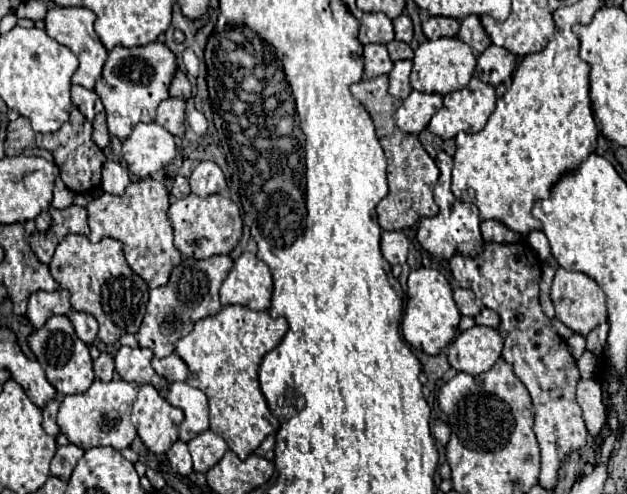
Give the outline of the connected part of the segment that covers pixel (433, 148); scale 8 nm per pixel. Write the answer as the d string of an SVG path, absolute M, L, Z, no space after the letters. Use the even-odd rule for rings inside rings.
M425 129L425 131L419 133L419 141L421 141L421 145L425 147L425 151L427 151L431 157L435 157L435 155L439 153L439 149L443 147L443 139L439 139L437 135L433 135L429 129Z

